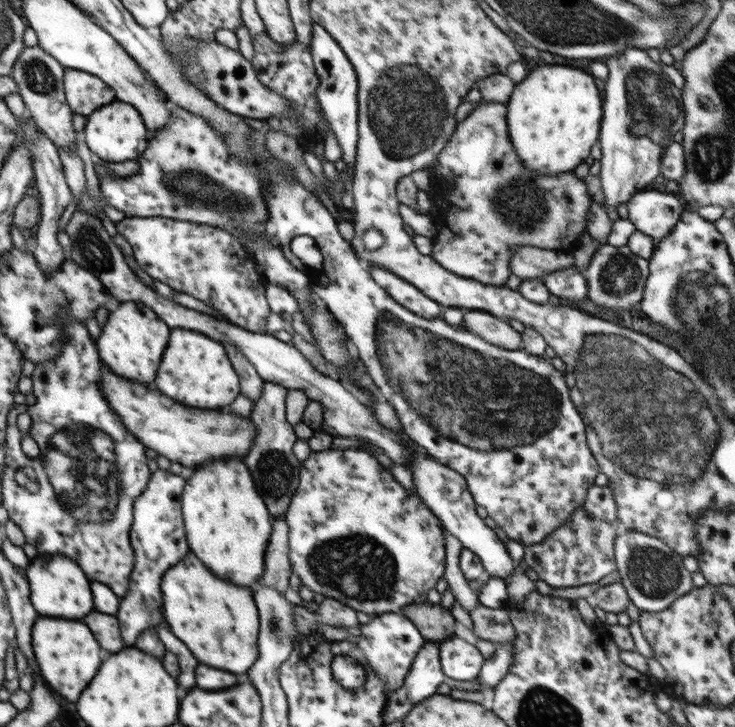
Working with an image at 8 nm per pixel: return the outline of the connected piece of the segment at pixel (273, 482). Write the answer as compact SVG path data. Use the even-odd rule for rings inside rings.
M273 382L263 384L263 393L254 403L249 419L255 426L253 445L243 462L249 468L258 492L262 495L270 516L279 516L287 511L288 505L298 488L300 464L292 451L297 436L294 427L285 417L287 389Z

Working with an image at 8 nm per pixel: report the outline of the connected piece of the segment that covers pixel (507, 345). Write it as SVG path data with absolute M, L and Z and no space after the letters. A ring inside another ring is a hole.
M465 309L462 313L464 329L486 342L506 350L518 350L523 340L508 322L494 317L486 311Z

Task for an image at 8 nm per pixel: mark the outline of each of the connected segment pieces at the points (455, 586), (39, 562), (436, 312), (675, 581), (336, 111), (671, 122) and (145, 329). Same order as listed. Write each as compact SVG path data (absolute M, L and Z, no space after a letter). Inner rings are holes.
M445 528L445 547L446 547L446 566L444 578L452 589L453 594L460 601L464 610L470 612L474 607L480 605L478 601L478 593L472 590L468 580L459 567L459 556L463 549L462 543L452 536Z
M42 554L29 561L25 568L25 577L30 582L30 592L32 592L32 604L40 616L60 616L60 618L84 618L86 614L94 612L94 598L90 590L90 582L82 568L66 558L50 554Z
M370 266L369 273L391 297L413 312L416 316L424 319L436 319L440 317L440 305L429 296L426 296L417 286L406 282L397 274L380 266Z
M622 530L615 538L615 561L617 570L622 578L621 583L628 593L629 600L637 606L641 612L660 612L668 608L680 596L684 596L694 587L690 572L682 563L682 556L672 550L665 542L658 538L648 536L638 531Z
M313 23L312 25L312 38L309 49L316 72L320 77L320 84L317 85L316 94L321 110L326 115L326 120L336 136L342 151L342 160L347 166L354 166L357 157L357 138L359 133L357 125L358 79L356 71L342 48L340 48L340 45L321 24Z
M626 47L621 53L603 60L608 67L609 77L601 85L603 115L599 134L602 158L599 179L604 193L604 205L627 204L638 192L650 187L654 178L661 174L663 150L674 142L674 134L683 129L685 114L681 90L662 71L659 61L652 61L646 50Z
M139 300L116 304L95 342L103 364L122 378L154 386L154 378L167 347L171 329L149 306Z

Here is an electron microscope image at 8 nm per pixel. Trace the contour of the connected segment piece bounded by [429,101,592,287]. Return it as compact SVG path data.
M481 101L476 108L472 109L472 112L465 119L462 119L462 122L457 124L449 141L438 153L437 160L429 168L430 174L432 175L430 193L434 204L433 207L437 210L436 217L433 217L432 220L439 226L440 230L440 234L436 235L432 240L434 246L430 256L435 262L438 262L439 266L442 266L442 268L462 278L472 279L482 284L496 287L506 285L510 274L513 273L509 261L512 259L512 255L514 255L514 251L516 251L518 247L530 246L550 251L563 251L564 248L572 245L572 243L576 243L581 233L587 231L587 218L592 203L587 185L581 178L576 177L573 171L547 175L537 173L532 169L527 169L520 160L514 145L510 142L510 135L508 134L507 105L500 104L499 102Z

